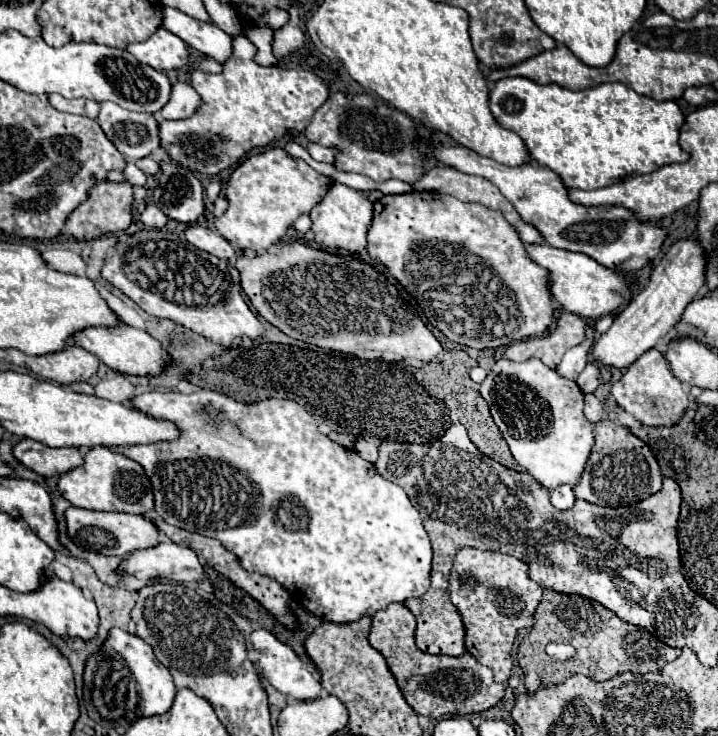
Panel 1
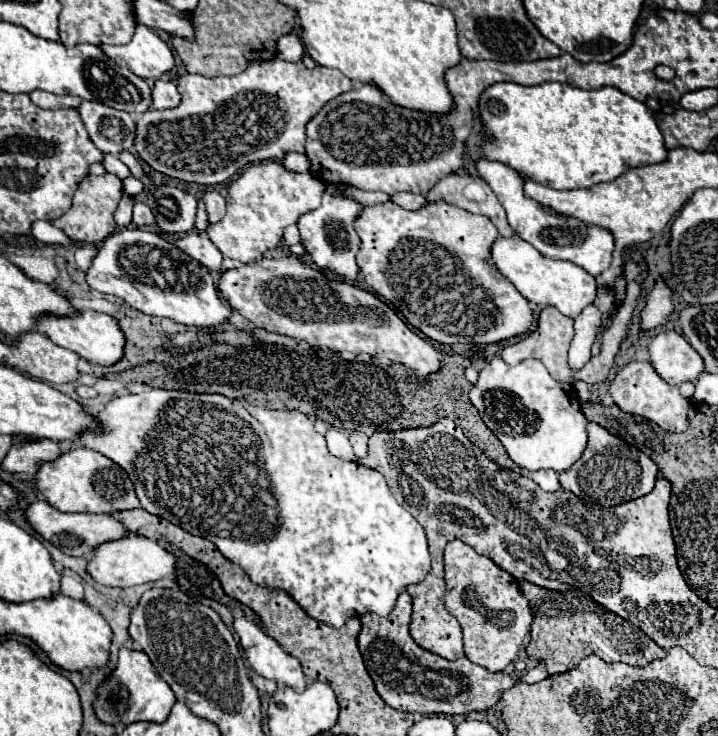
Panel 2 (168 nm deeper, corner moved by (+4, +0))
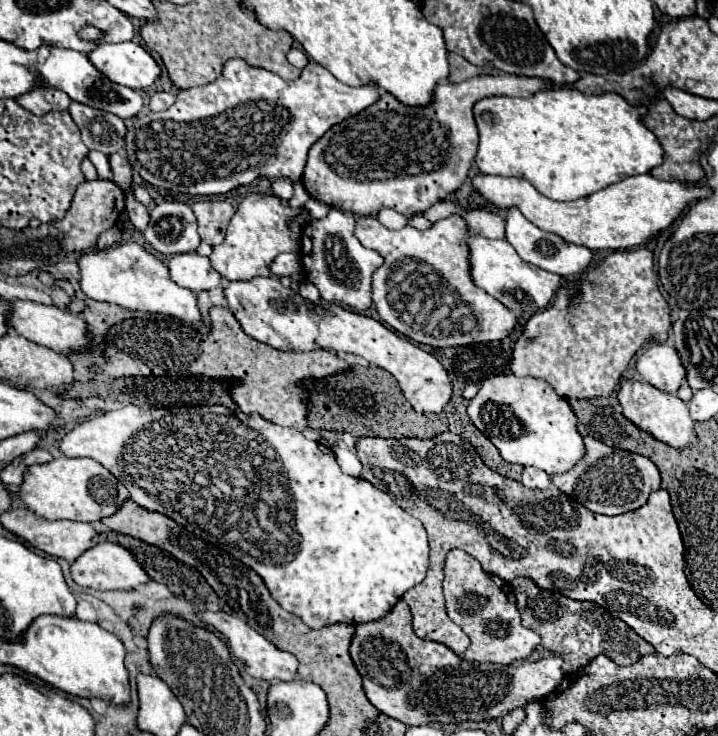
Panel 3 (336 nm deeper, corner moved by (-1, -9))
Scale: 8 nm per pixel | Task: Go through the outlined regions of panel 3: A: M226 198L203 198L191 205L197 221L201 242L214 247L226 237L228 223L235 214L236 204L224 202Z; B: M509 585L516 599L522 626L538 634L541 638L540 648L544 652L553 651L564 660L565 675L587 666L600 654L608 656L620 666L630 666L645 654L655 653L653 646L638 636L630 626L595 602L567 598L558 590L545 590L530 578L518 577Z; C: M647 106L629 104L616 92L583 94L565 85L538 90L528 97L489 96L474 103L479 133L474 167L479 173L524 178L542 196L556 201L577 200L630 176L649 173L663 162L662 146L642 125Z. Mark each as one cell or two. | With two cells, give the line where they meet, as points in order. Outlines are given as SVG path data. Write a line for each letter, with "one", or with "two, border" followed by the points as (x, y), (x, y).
A: one
B: one
C: one

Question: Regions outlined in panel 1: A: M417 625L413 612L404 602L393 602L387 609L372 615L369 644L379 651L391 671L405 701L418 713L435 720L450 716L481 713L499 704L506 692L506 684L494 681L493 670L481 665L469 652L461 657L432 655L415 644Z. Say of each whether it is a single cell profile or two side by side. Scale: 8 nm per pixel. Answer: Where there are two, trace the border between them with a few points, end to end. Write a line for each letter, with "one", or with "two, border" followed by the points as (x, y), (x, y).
A: one

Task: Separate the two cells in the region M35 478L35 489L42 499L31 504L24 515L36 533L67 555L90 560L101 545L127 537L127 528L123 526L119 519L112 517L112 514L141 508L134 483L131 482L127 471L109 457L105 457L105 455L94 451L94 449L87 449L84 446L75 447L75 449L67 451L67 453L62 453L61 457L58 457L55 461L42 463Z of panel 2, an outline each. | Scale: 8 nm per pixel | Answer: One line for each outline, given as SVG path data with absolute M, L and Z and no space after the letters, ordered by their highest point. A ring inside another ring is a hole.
M84 446L62 453L55 461L42 463L35 478L38 494L58 511L113 514L141 508L127 471L109 457Z
M44 499L31 504L24 515L33 529L35 529L35 532L41 535L43 539L55 545L65 554L83 557L85 560L92 559L92 556L101 545L127 537L127 528L123 526L119 519L112 517L112 514L58 511Z

